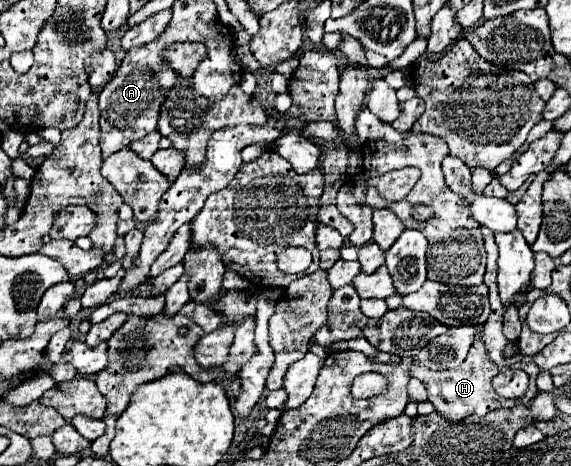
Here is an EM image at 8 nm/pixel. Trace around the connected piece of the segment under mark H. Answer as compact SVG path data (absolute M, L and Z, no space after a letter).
M477 324L475 328L477 328L477 334L473 340L473 346L461 366L449 370L439 370L439 372L427 370L423 366L411 368L411 376L419 378L425 384L427 396L433 402L437 414L441 414L445 420L451 420L451 422L459 422L459 420L473 416L473 414L485 416L485 414L499 410L499 408L513 408L515 404L523 404L521 400L505 400L505 398L497 396L495 390L491 388L491 378L499 372L499 368L495 366L495 362L487 354L487 348L483 342L483 324Z

